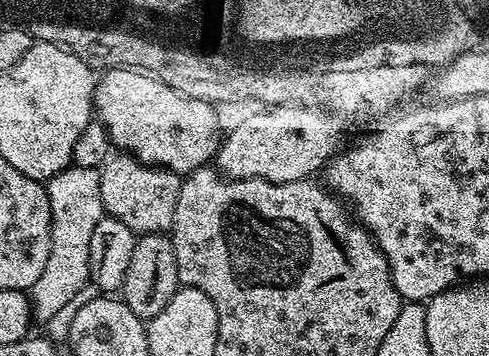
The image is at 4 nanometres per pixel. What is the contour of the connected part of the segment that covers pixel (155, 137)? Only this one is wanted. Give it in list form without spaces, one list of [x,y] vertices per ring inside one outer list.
[[[106,69],[96,79],[93,108],[118,151],[182,176],[212,163],[223,141],[218,107],[212,101],[176,91],[140,69]]]

